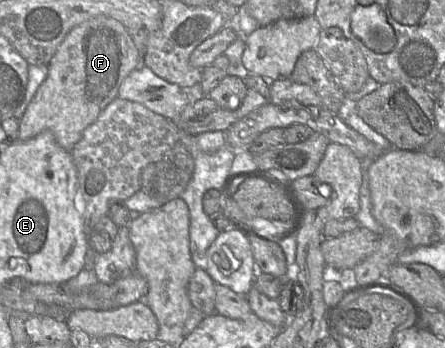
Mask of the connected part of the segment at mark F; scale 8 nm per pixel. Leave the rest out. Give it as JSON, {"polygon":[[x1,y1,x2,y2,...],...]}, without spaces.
{"polygon":[[96,16,74,27,52,57,46,79,19,120,18,140,28,140,50,130,58,144,71,152,84,130,118,97,123,80,141,65,142,56,119,21]]}

